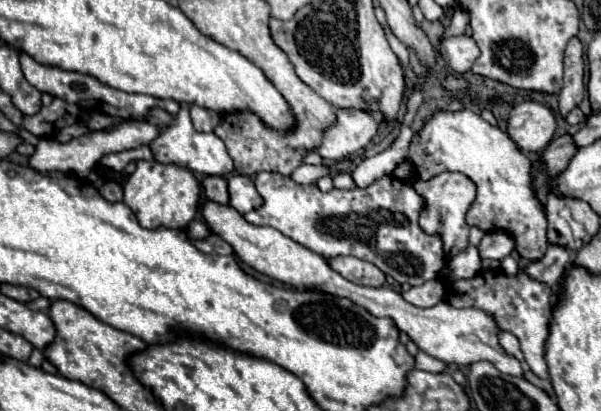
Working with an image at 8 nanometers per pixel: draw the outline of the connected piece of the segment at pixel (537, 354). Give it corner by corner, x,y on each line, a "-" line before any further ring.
480,271
474,279
464,279
448,287
448,301
454,307
482,309
496,321
498,329
516,335
528,367
540,379
548,379
548,367
544,361
544,343
548,337
548,323
552,317
552,295
554,291
548,285
530,279
524,271
520,271
514,277
504,275
502,271

